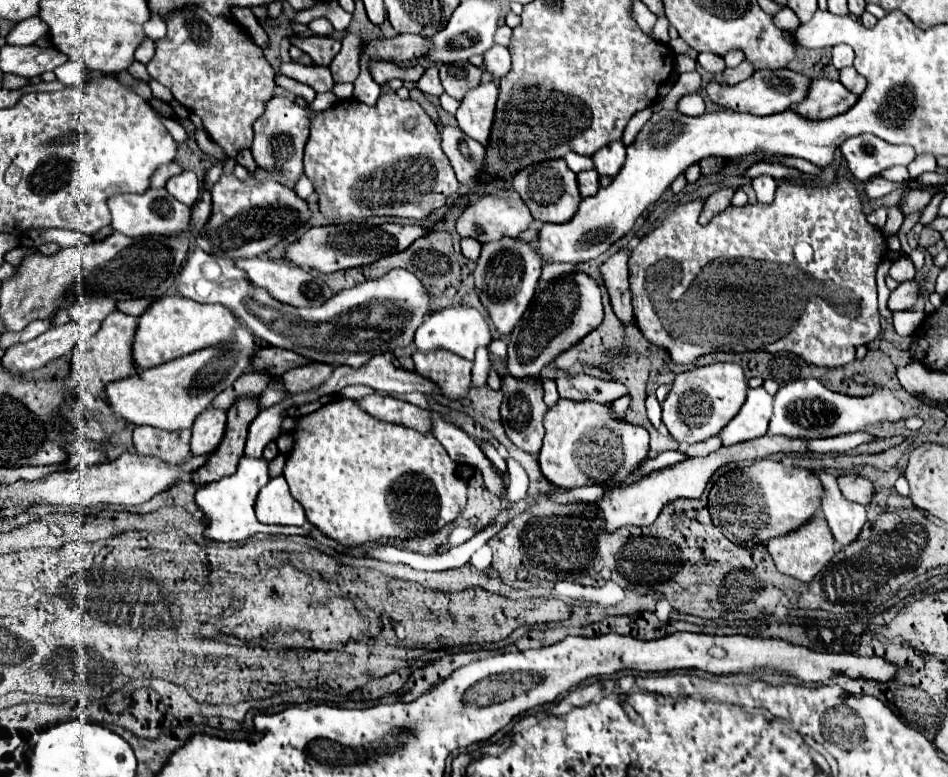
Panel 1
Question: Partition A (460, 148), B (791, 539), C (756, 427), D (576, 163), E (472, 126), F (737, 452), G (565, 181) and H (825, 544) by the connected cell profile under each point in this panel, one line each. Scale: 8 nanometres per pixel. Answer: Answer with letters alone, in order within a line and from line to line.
A
B H
C
D
E
F
G

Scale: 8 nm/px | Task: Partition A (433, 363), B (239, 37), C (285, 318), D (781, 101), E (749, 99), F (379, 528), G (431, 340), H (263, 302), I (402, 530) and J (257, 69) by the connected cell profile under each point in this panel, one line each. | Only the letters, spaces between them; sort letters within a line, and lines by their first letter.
A
B J
C H
D E
F I
G

